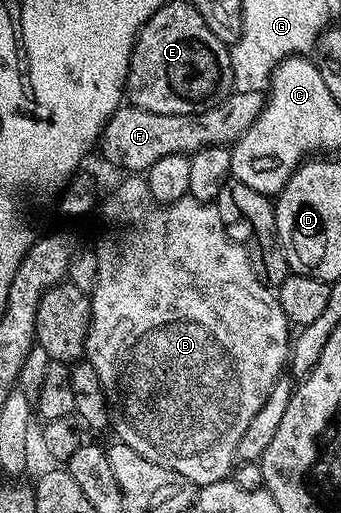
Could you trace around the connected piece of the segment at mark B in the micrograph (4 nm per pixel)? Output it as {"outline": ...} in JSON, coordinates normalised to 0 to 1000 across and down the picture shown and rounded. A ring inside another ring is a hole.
{"outline":[[[384,339],[314,382],[302,398],[302,429],[326,446],[290,468],[276,485],[284,495],[284,550],[267,579],[267,634],[255,639],[252,708],[284,721],[284,737],[302,754],[302,770],[317,789],[331,791],[320,827],[343,848],[346,864],[402,877],[413,893],[460,901],[496,916],[519,916],[554,940],[575,947],[622,943],[639,936],[669,934],[683,920],[683,899],[695,877],[695,860],[718,846],[730,821],[751,811],[754,799],[777,791],[789,760],[833,731],[848,710],[859,661],[859,639],[836,604],[824,604],[818,579],[783,556],[768,554],[742,534],[742,519],[718,487],[695,470],[677,468],[666,444],[648,433],[648,417],[628,396],[569,390],[557,378],[531,384],[504,398],[466,398],[437,378],[428,349],[408,339]]]}

